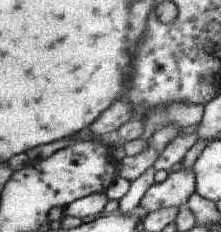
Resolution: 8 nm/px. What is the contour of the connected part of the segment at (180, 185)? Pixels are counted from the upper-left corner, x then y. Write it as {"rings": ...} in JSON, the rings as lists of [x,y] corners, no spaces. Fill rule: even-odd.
{"rings":[[[176,169],[162,183],[154,183],[140,201],[139,206],[146,212],[161,208],[180,207],[190,199],[196,191],[194,171],[192,169]]]}

